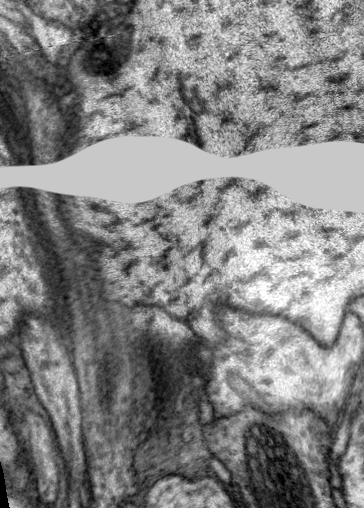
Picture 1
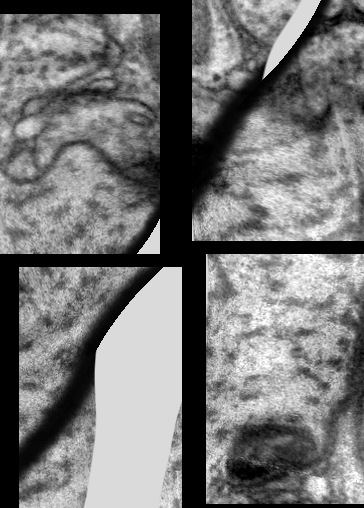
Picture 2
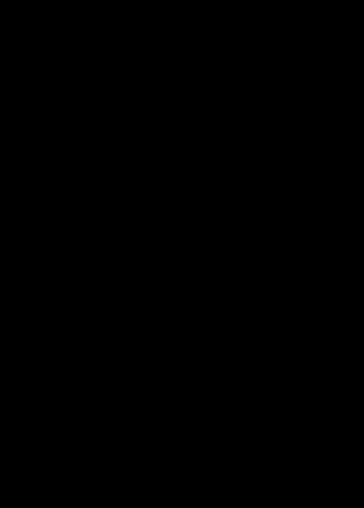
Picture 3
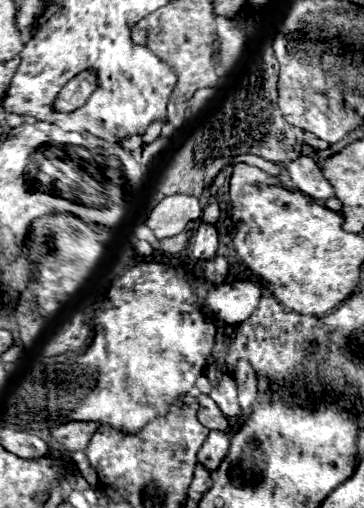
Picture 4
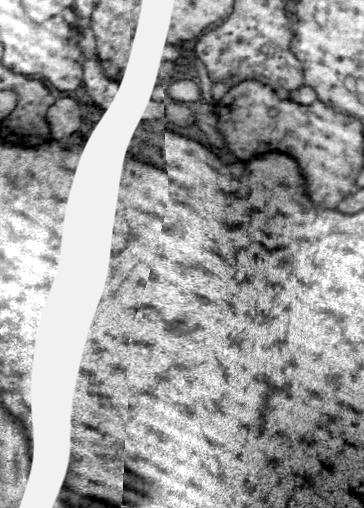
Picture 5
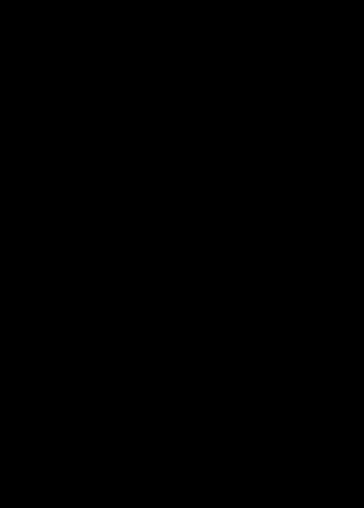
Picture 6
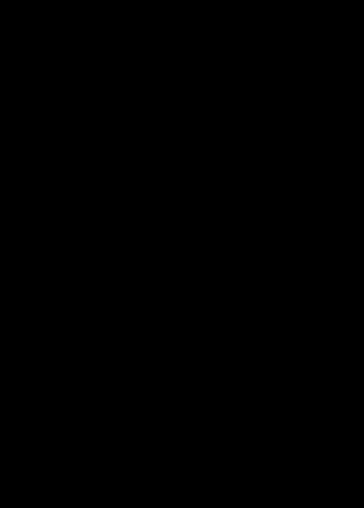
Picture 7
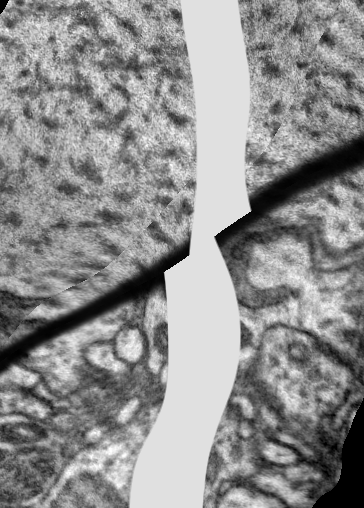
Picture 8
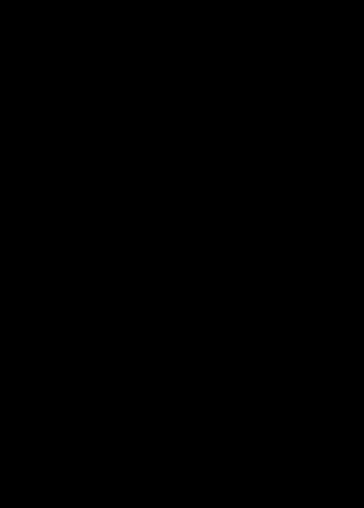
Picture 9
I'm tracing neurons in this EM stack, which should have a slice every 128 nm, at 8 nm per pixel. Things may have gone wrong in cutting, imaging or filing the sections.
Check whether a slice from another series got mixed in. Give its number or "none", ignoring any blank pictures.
4

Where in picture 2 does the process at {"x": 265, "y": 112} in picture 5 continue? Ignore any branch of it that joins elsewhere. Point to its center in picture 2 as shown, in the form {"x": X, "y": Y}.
{"x": 141, "y": 138}

